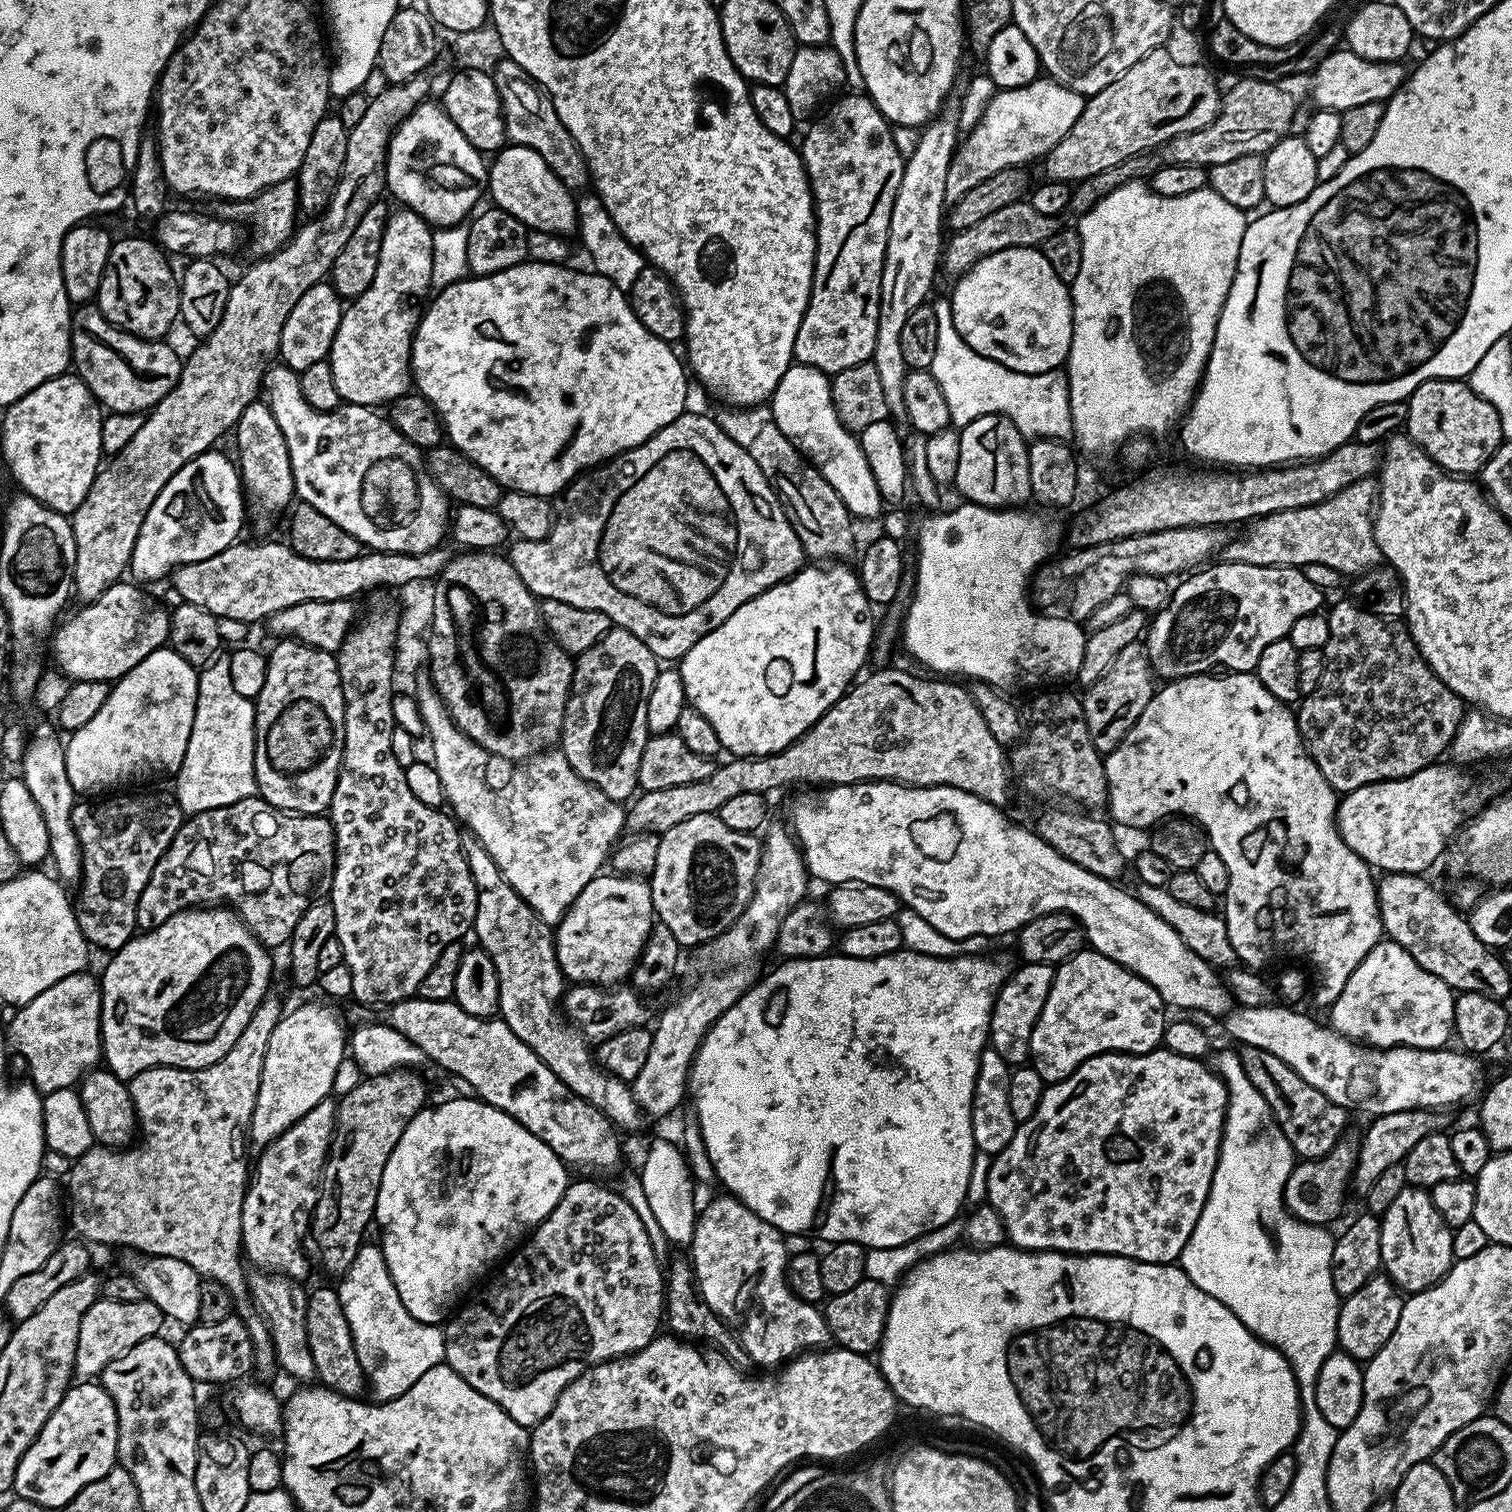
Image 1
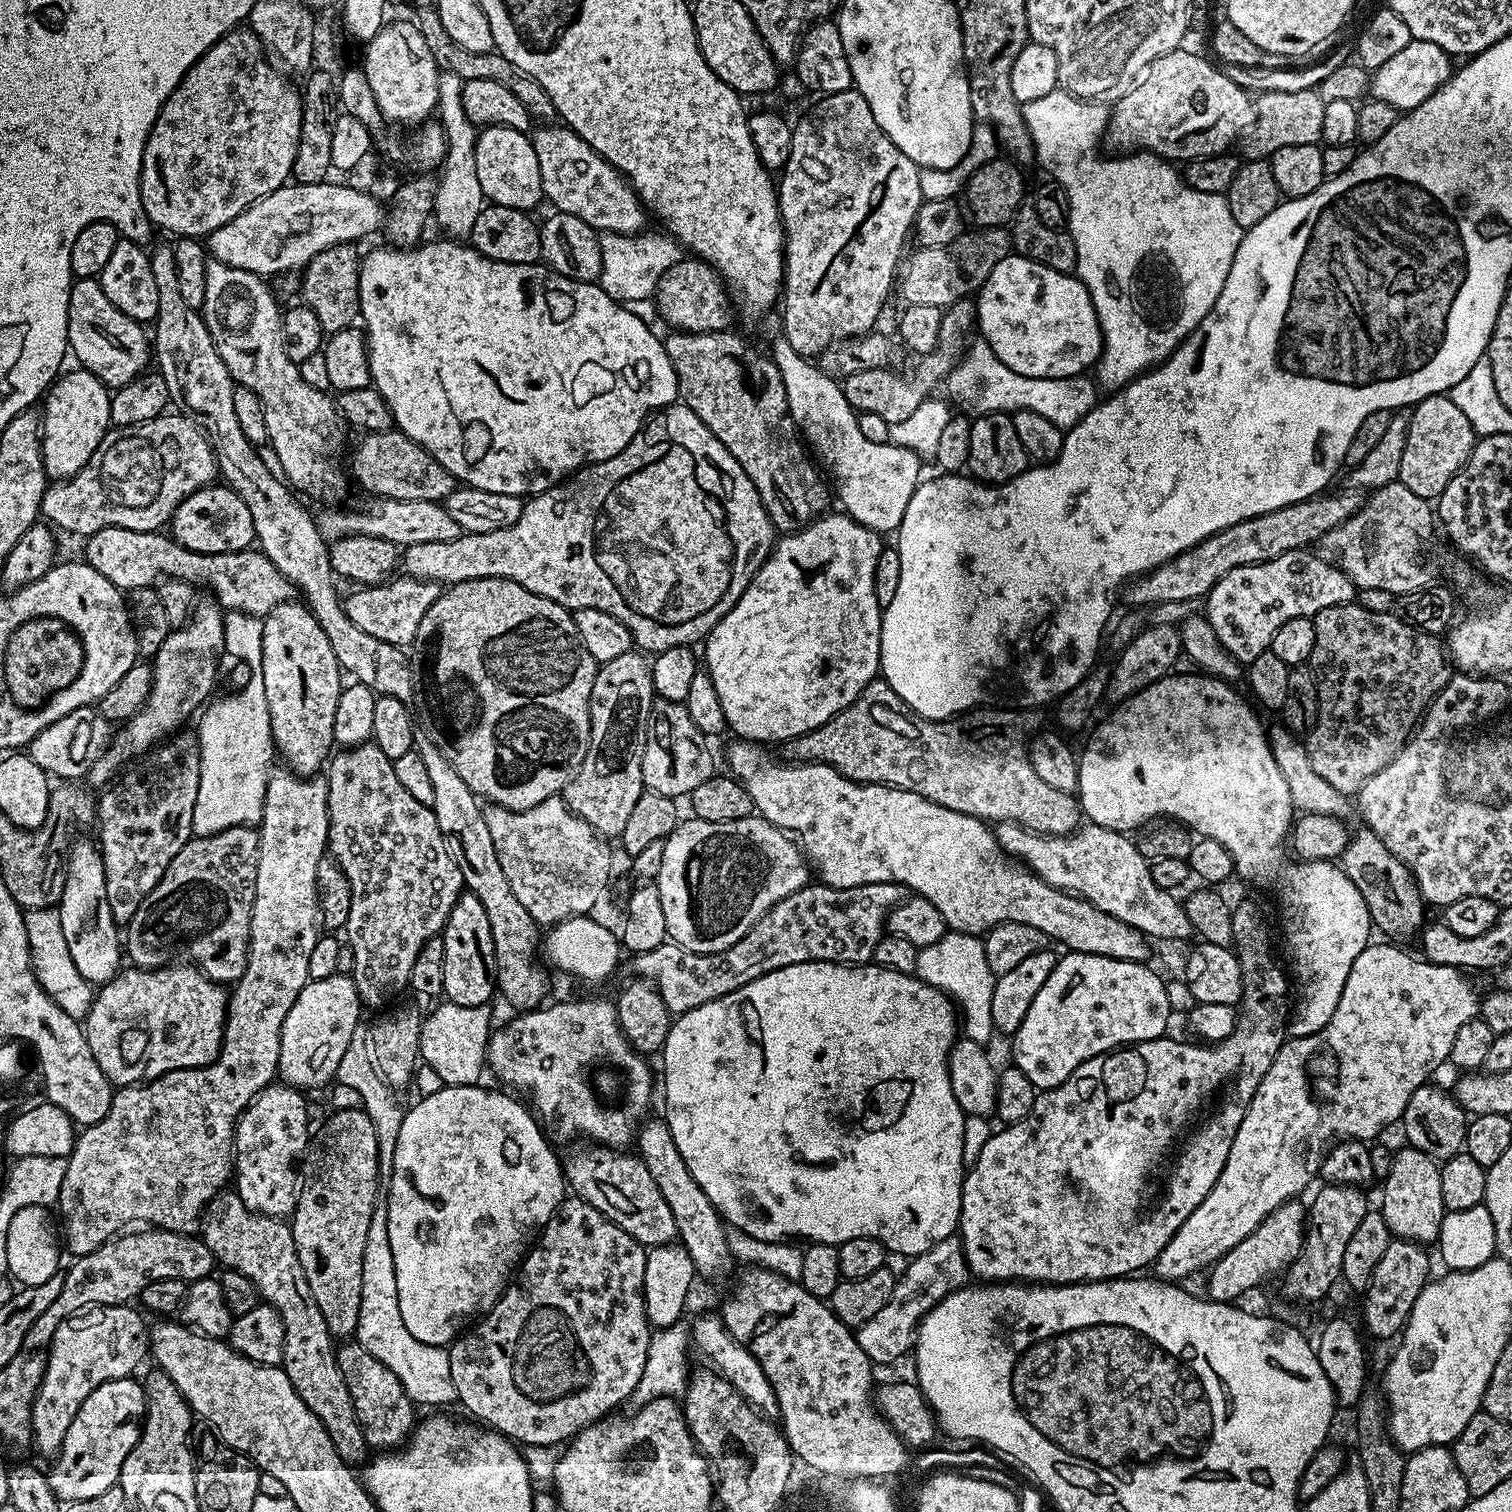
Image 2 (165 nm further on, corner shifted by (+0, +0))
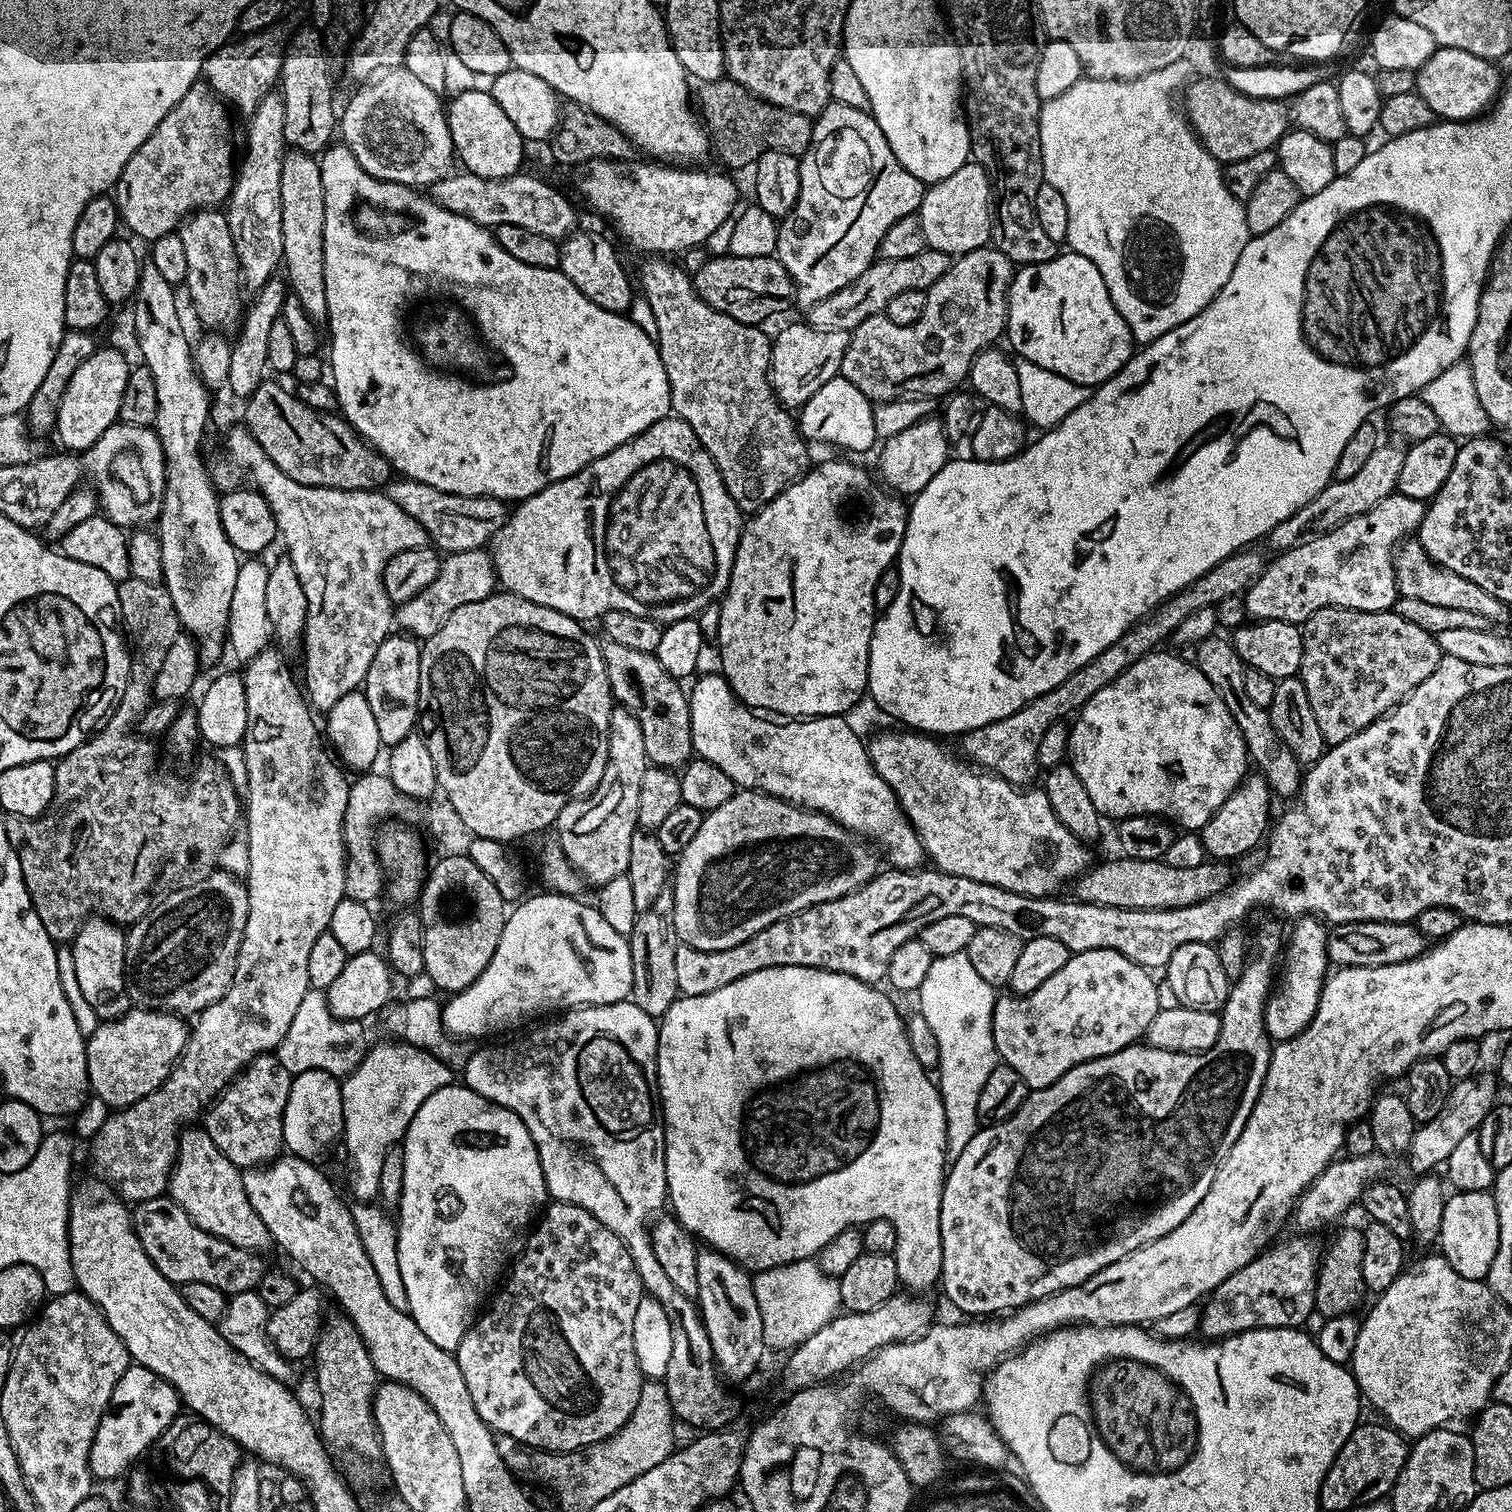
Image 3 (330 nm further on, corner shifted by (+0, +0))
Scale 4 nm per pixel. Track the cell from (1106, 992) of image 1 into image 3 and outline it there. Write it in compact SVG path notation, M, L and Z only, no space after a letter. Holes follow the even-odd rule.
M1086 950L1085 952L1069 955L1066 966L1062 966L1057 972L1050 974L1050 978L1046 978L1046 982L1042 982L1042 986L1038 986L1038 990L1034 990L1030 995L997 995L994 1014L992 1015L992 1033L994 1034L994 1046L996 1047L997 1057L1003 1063L1009 1064L1014 1070L1018 1070L1018 1074L1022 1074L1022 1082L1026 1082L1029 1089L1035 1090L1058 1082L1058 1078L1062 1078L1062 1074L1074 1070L1074 1066L1078 1066L1082 1062L1090 1062L1094 1058L1109 1056L1118 1050L1130 1047L1131 1044L1137 1043L1147 1033L1148 1027L1162 1007L1160 992L1156 989L1156 984L1152 981L1152 976L1153 973L1149 969L1142 967L1141 964L1130 962L1130 958L1126 958L1114 950Z

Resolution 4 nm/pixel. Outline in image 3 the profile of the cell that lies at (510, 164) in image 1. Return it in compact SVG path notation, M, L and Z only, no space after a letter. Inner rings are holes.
M474 87L469 92L457 92L451 97L452 101L447 101L448 129L455 155L458 157L459 163L461 160L464 163L463 167L476 176L482 178L515 176L521 171L520 163L524 160L526 141L522 138L522 134L518 134L518 126L514 126L514 122L510 122L510 118L506 118L502 106L498 106L498 102L494 102L491 91L480 91L479 87Z

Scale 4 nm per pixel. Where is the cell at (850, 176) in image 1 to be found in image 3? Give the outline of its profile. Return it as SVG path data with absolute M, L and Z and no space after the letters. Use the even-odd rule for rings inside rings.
M830 102L821 110L819 116L813 119L812 141L803 156L799 157L799 162L798 202L794 202L794 206L788 211L788 215L779 221L774 255L776 259L782 262L782 266L786 266L786 270L792 276L792 284L796 288L795 303L797 305L801 304L801 309L807 310L818 302L822 302L822 298L830 298L830 294L842 290L842 286L850 286L850 282L854 282L854 278L858 278L874 263L886 230L890 230L890 226L894 226L894 222L898 222L898 218L913 215L919 209L926 188L921 180L914 178L914 174L910 174L910 170L906 170L902 166L902 162L898 162L894 150L890 150L890 142L886 142L886 134L882 134L882 130L876 119L873 118L871 111L854 110L854 106L846 106L845 104Z

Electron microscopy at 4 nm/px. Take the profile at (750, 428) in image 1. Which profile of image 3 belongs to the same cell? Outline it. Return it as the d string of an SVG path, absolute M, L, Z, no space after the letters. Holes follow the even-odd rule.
M648 258L644 265L640 268L640 286L638 288L644 291L644 300L648 303L648 308L652 311L652 320L656 323L656 332L654 331L654 339L657 348L660 349L660 357L662 358L662 366L666 370L666 378L670 382L670 398L672 399L672 412L679 416L690 426L690 430L694 430L694 434L698 434L698 442L702 442L702 446L710 454L710 458L714 458L714 462L718 466L718 470L722 474L722 482L726 486L726 490L734 502L745 514L757 512L762 506L769 504L774 498L778 498L778 494L782 494L782 490L786 490L799 480L810 467L808 461L809 441L805 440L800 434L798 420L789 409L781 404L780 399L776 397L776 391L772 389L772 382L768 379L768 363L770 362L770 354L772 353L772 340L763 331L763 327L755 324L747 324L746 322L738 322L738 318L730 318L730 314L722 314L722 310L714 310L714 306L710 306L706 302L702 302L702 298L696 292L696 288L692 285L692 276L679 263L671 264L668 258Z

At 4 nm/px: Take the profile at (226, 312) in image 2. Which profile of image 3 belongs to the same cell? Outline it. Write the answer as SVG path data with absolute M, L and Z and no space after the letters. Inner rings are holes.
M206 208L193 212L178 229L182 238L182 246L186 250L186 278L184 284L188 288L188 296L192 299L192 308L196 316L205 324L208 330L228 330L237 323L242 316L242 304L240 308L240 288L242 289L240 276L240 259L236 257L236 247L230 234L230 222L223 211L216 208Z

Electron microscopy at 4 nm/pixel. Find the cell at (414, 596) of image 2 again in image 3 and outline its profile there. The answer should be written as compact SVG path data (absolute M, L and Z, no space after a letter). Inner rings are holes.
M484 548L462 550L461 552L447 553L440 561L438 578L426 586L414 598L402 602L395 609L394 620L400 624L407 635L423 642L429 640L438 630L442 630L442 622L458 610L458 606L466 606L466 602L482 602L482 598L492 595L497 591L498 581L496 571L492 565L491 555Z

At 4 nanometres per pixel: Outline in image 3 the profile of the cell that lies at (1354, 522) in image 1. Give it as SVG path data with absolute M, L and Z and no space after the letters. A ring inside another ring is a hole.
M1408 538L1399 545L1394 557L1396 562L1396 587L1399 595L1408 600L1417 600L1420 604L1429 604L1432 608L1449 608L1452 612L1469 612L1472 616L1481 616L1484 620L1497 620L1504 624L1508 620L1509 605L1503 604L1494 594L1486 594L1482 586L1470 582L1470 578L1462 578L1462 574L1454 574L1454 570L1446 570L1442 565L1434 563L1430 554L1420 545L1419 539Z

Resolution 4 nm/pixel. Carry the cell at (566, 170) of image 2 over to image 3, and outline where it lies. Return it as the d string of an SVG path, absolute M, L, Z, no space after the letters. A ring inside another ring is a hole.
M590 160L587 164L579 169L580 177L576 180L576 188L580 191L580 196L597 212L600 216L605 216L610 223L616 227L616 232L628 244L633 244L640 252L648 252L644 254L672 254L668 252L680 252L679 254L687 253L689 250L699 249L718 228L722 222L725 222L729 215L737 211L736 207L736 184L728 176L723 176L720 172L688 172L684 166L665 166L660 162L644 162L648 164L636 164L637 162L629 163L625 166L623 163L614 160Z

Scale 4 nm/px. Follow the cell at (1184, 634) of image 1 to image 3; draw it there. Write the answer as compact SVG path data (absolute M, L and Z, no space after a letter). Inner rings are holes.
M1400 492L1382 498L1374 510L1358 514L1342 522L1334 530L1315 536L1302 546L1294 546L1288 552L1275 555L1265 565L1264 572L1243 593L1244 611L1253 621L1281 620L1297 626L1323 608L1357 608L1363 612L1386 612L1397 607L1398 589L1396 587L1395 555L1398 545L1409 534L1415 533L1424 517L1425 501L1415 500Z

